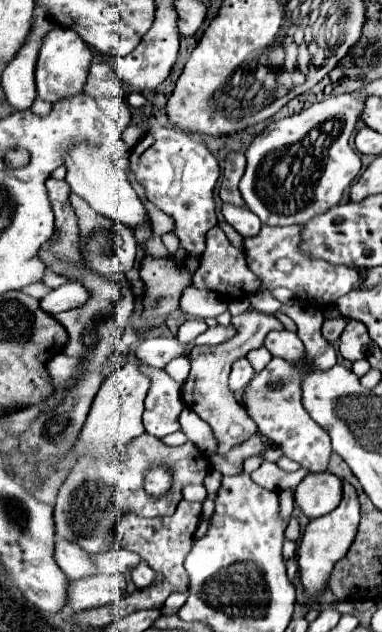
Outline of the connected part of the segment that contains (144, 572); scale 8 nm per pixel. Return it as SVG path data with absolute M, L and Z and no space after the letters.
M140 563L136 571L132 571L132 581L137 588L144 588L153 582L162 581L162 575L148 567L148 563Z

